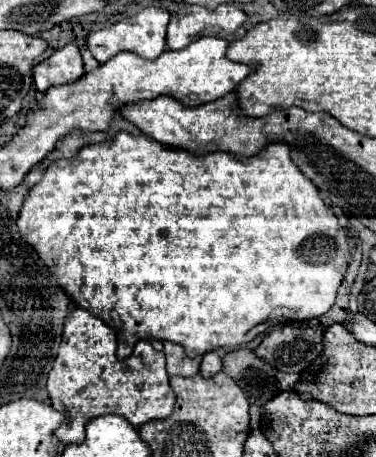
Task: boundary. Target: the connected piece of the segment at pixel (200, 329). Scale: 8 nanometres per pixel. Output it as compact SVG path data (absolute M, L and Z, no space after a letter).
M119 132L111 144L101 142L83 146L73 158L53 162L45 170L43 180L29 190L17 220L17 228L21 238L31 244L37 256L43 260L45 268L53 272L57 286L61 286L79 308L99 316L117 334L117 356L121 360L133 352L135 342L149 338L181 344L189 358L203 356L215 348L247 344L277 324L311 320L325 314L333 306L337 288L347 270L349 244L345 230L339 226L333 210L321 200L315 184L305 178L305 174L301 174L299 168L291 162L289 152L291 150L287 144L277 142L265 146L257 156L251 158L237 158L229 152L213 152L195 158L181 148L167 148L149 136L131 136L127 132Z

